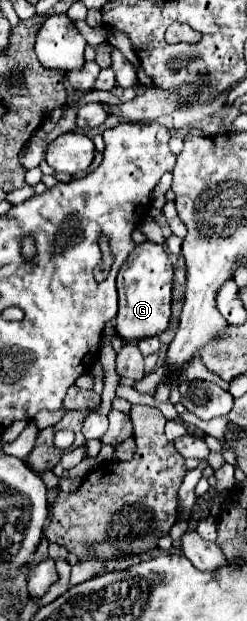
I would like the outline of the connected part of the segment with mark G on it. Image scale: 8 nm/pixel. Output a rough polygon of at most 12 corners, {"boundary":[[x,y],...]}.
{"boundary":[[135,247],[117,275],[117,337],[137,343],[171,321],[173,265]]}

